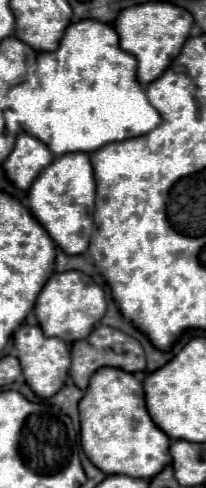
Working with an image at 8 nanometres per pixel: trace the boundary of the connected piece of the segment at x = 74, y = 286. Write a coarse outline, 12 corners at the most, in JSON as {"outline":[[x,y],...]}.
{"outline":[[76,270],[52,274],[34,308],[66,344],[90,336],[104,290]]}

